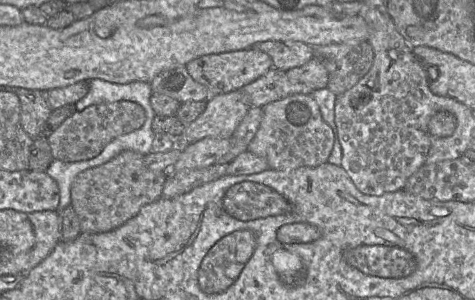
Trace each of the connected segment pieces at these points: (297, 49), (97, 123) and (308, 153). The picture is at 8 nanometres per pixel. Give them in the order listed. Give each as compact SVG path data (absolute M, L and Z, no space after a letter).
M265 41L252 47L268 54L273 67L281 71L301 67L314 57L313 47L301 41Z
M121 100L93 104L76 111L48 136L54 159L77 162L91 159L115 138L142 127L146 121L145 109L137 102Z
M295 94L262 107L260 126L247 151L265 159L269 169L292 170L316 167L328 161L334 145L334 135L323 120L320 108L311 94Z

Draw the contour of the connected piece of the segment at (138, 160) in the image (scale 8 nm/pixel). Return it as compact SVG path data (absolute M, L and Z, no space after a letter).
M123 151L110 161L77 175L71 186L71 206L78 216L81 234L115 230L136 216L144 205L161 197L168 171L148 169L144 157L135 151Z

